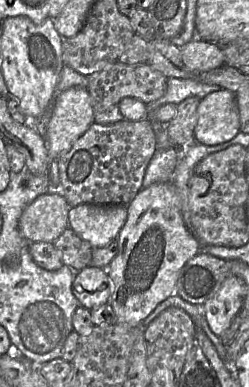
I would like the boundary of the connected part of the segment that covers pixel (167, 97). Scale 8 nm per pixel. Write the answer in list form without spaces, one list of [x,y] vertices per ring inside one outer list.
[[[171,77],[167,80],[167,89],[165,94],[148,103],[149,119],[153,121],[154,112],[163,104],[179,104],[184,99],[195,96],[203,98],[211,92],[219,90],[221,87],[215,84],[207,84],[193,78]]]

